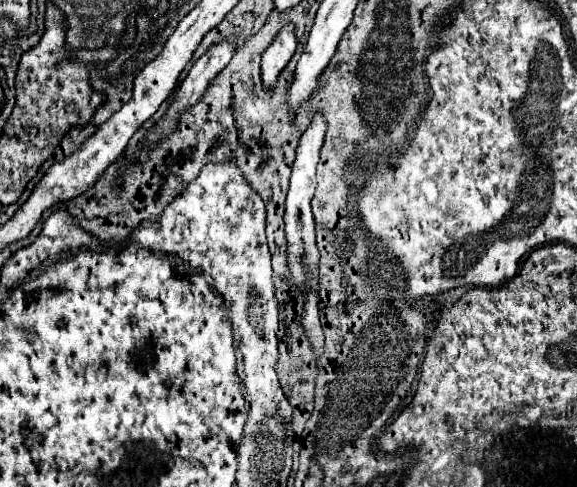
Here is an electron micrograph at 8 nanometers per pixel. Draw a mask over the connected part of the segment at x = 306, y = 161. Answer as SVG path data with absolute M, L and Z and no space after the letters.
M321 112L311 114L311 124L307 130L301 134L301 140L297 144L297 154L293 162L293 174L291 174L291 184L289 184L289 194L287 194L287 210L285 210L285 232L287 232L287 242L289 242L289 270L295 280L295 284L301 288L301 282L305 280L305 270L301 270L301 250L309 250L309 270L313 270L313 288L317 290L317 262L319 262L319 250L315 246L315 230L313 230L313 214L311 214L311 198L315 194L315 166L319 162L319 150L323 146L323 136L325 136L327 124Z

